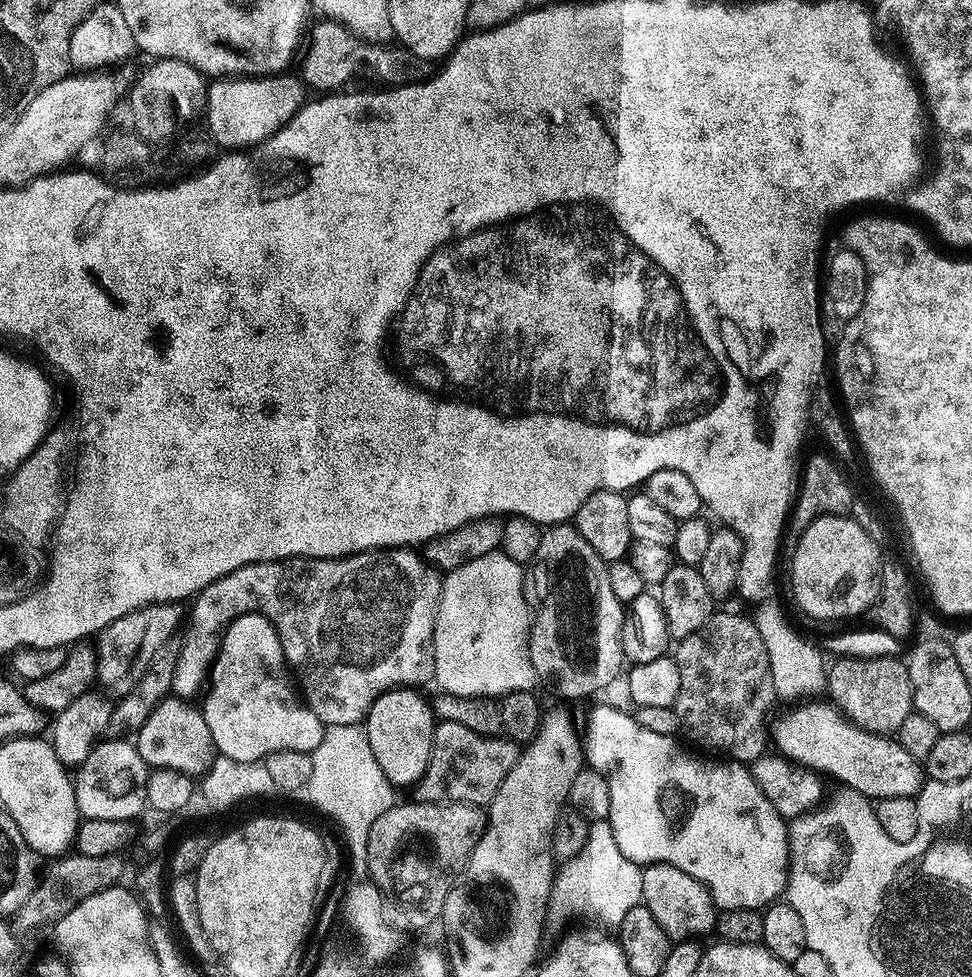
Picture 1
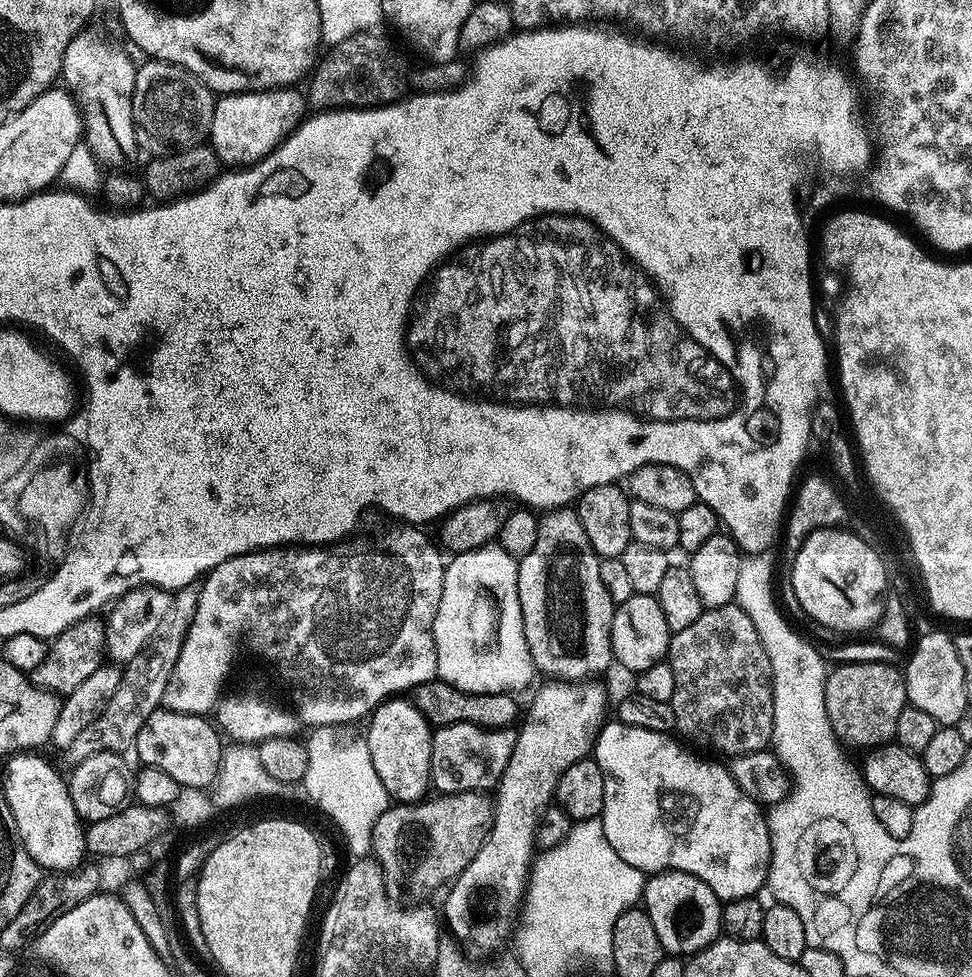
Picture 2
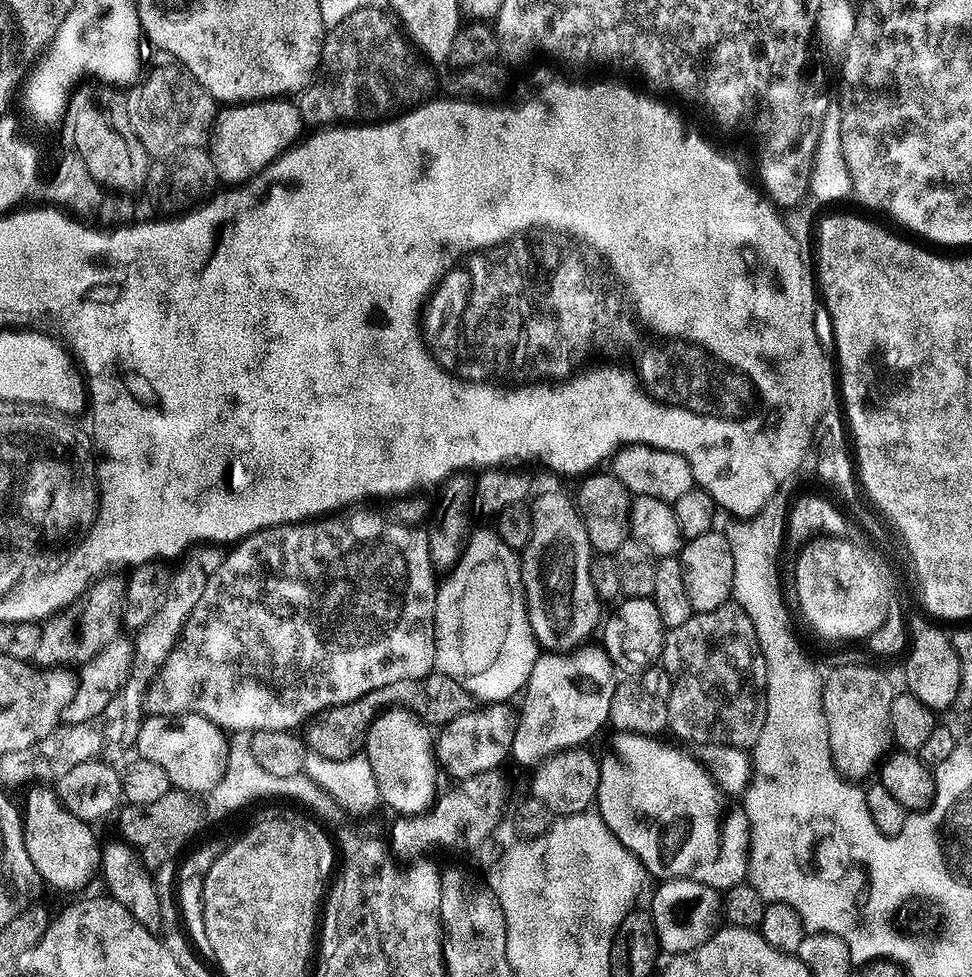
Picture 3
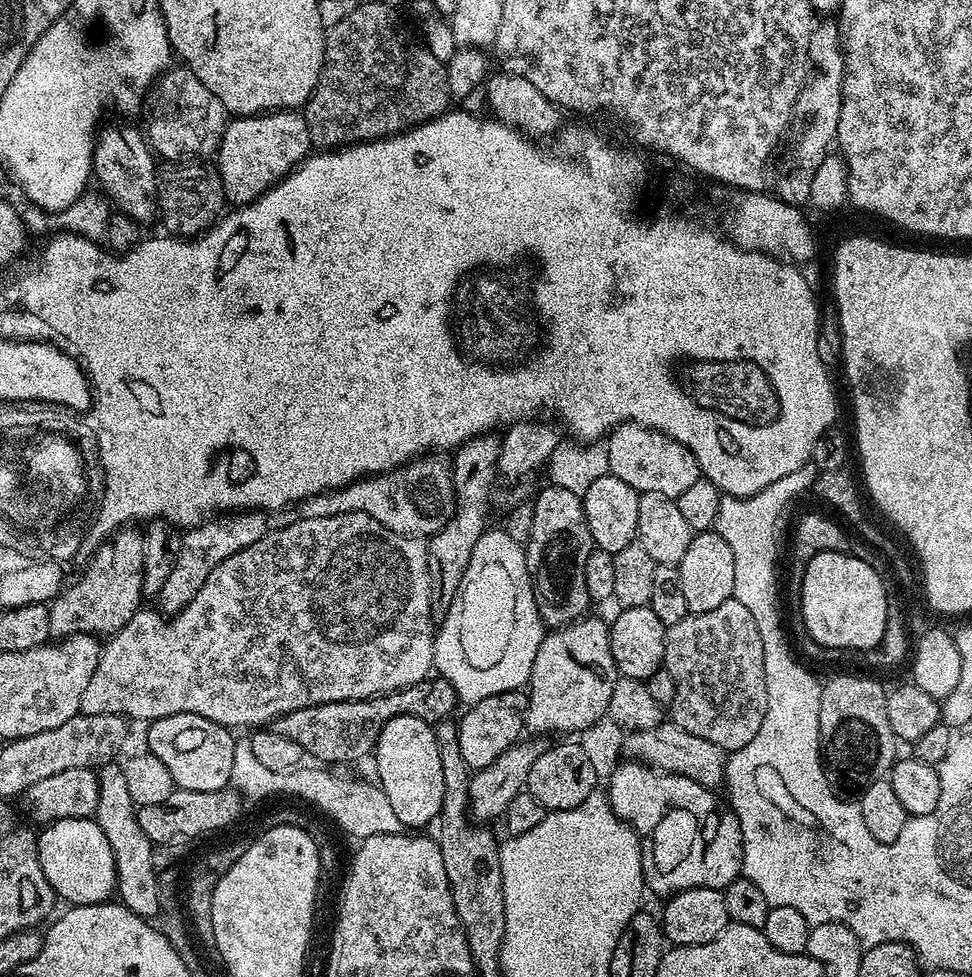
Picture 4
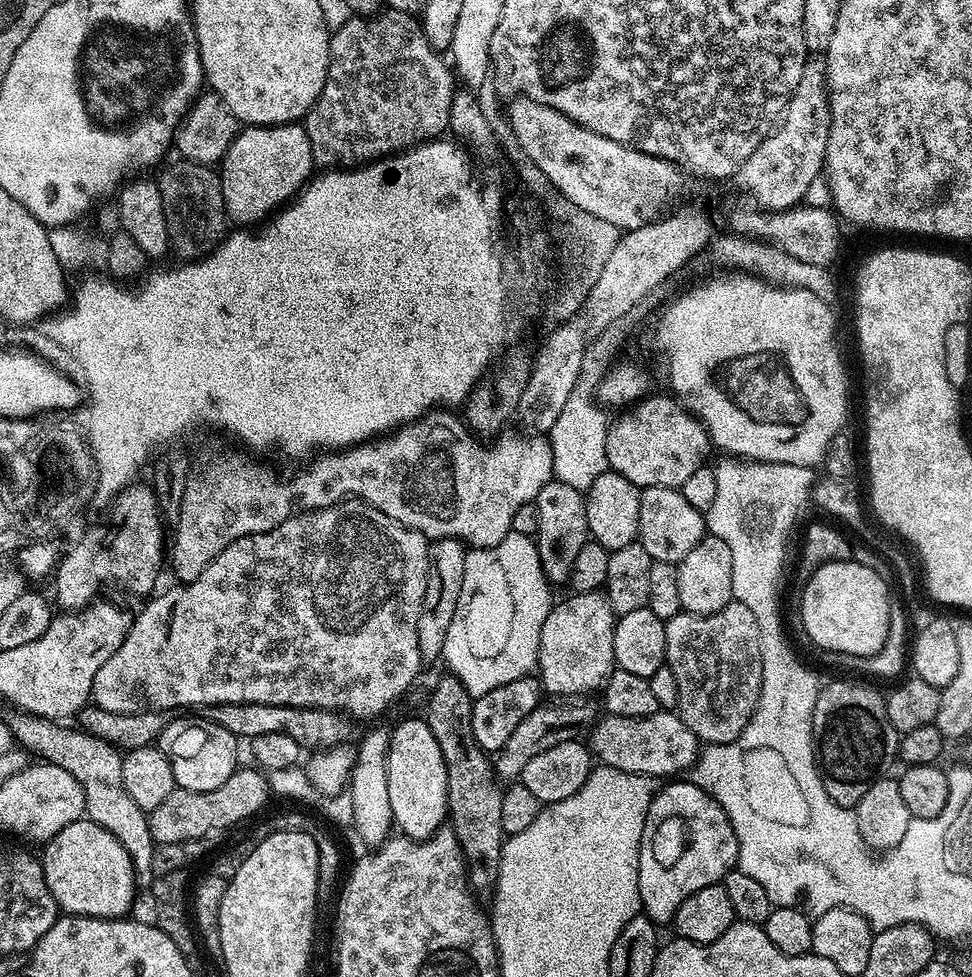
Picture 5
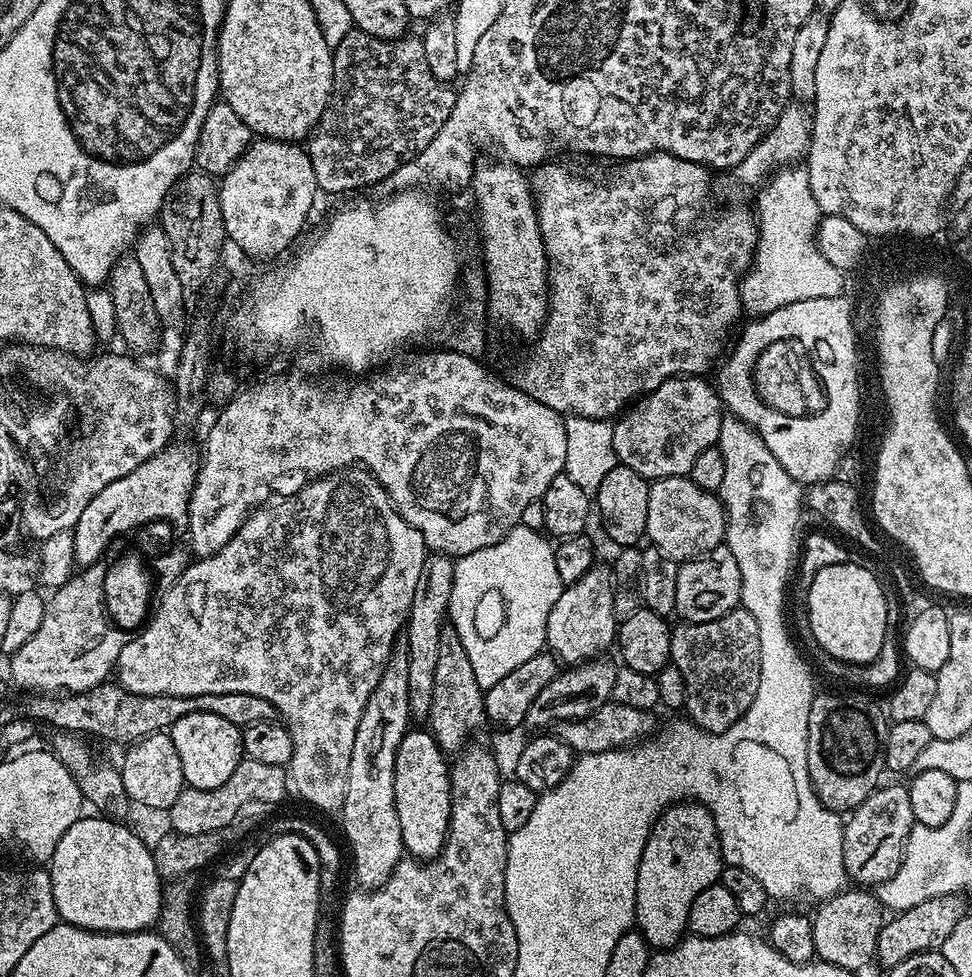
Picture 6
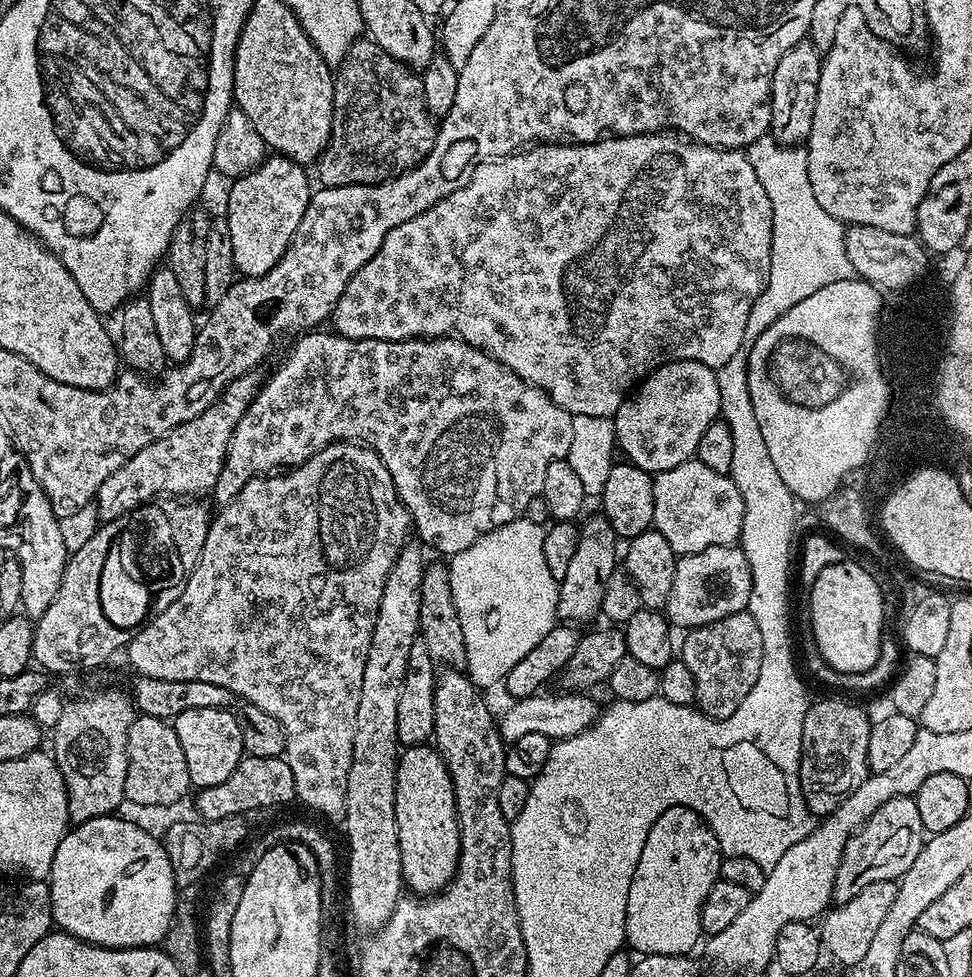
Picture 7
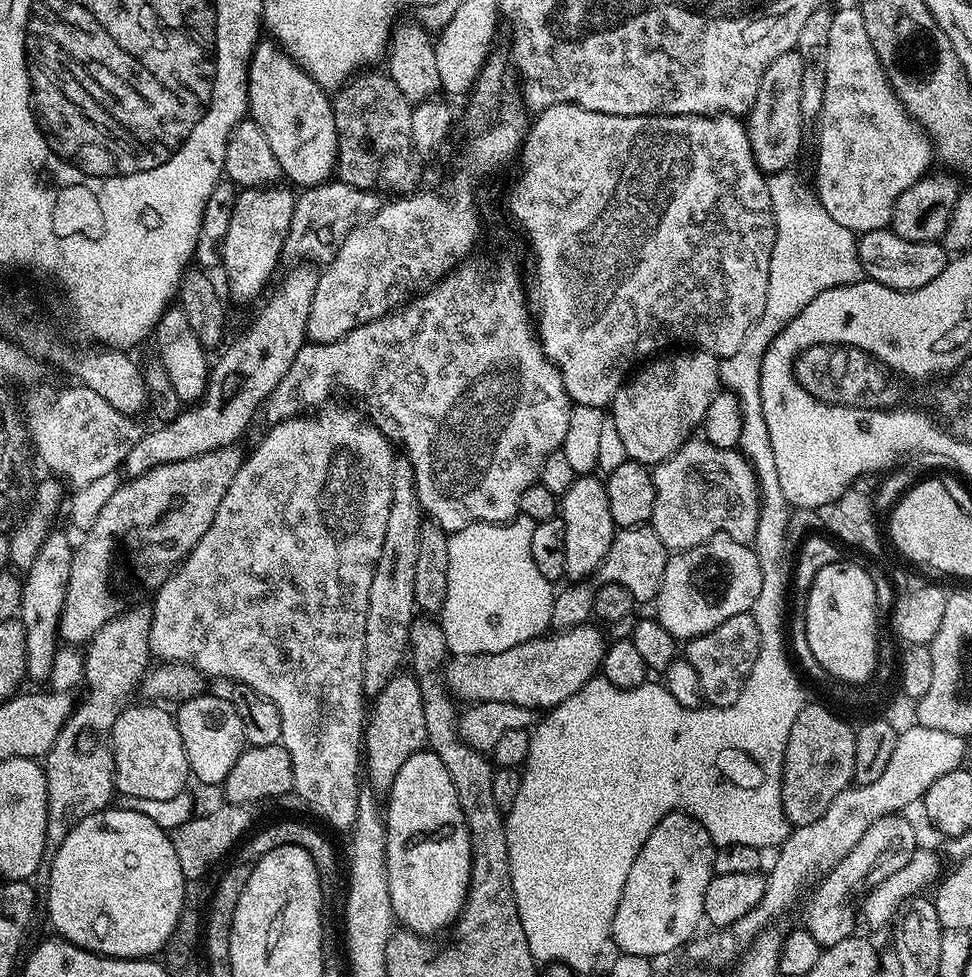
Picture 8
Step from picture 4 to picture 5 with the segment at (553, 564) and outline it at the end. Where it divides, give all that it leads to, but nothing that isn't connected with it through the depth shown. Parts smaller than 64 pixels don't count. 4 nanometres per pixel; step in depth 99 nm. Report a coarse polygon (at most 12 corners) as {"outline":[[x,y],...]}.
{"outline":[[553,478],[534,503],[549,585],[567,585],[590,539],[584,492]]}

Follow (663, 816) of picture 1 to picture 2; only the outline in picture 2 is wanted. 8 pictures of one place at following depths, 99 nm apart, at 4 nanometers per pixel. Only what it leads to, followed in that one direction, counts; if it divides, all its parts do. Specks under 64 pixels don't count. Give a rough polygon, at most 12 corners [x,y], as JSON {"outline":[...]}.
{"outline":[[605,723],[606,842],[722,902],[767,885],[765,809],[675,735]]}

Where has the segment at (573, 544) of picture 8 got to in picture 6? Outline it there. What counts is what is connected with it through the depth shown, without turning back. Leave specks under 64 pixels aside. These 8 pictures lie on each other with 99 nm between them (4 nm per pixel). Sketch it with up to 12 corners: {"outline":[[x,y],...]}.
{"outline":[[593,563],[546,618],[561,665],[603,657],[618,636],[612,570]]}

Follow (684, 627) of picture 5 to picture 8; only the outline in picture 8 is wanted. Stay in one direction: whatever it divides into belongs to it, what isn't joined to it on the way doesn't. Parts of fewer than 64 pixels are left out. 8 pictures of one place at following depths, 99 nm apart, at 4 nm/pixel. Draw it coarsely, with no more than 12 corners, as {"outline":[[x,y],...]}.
{"outline":[[751,612],[687,641],[713,708],[738,702],[759,653]]}

